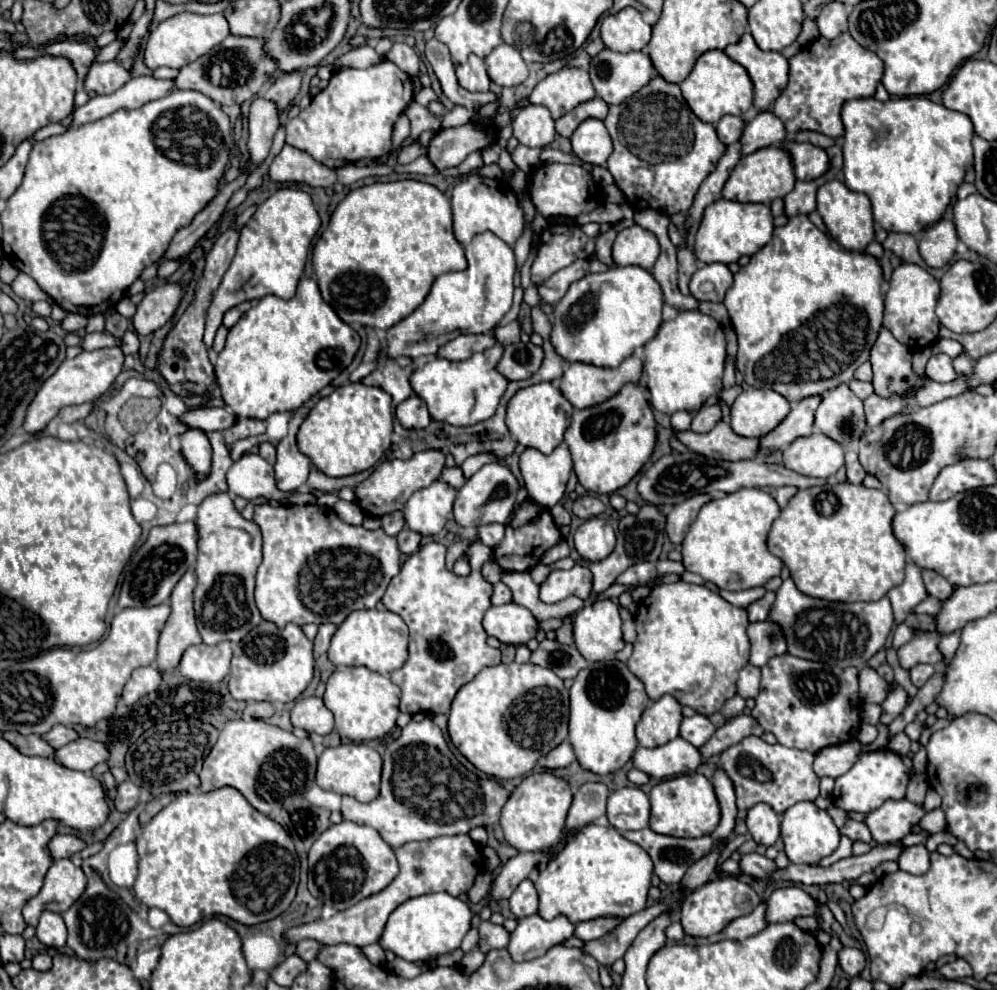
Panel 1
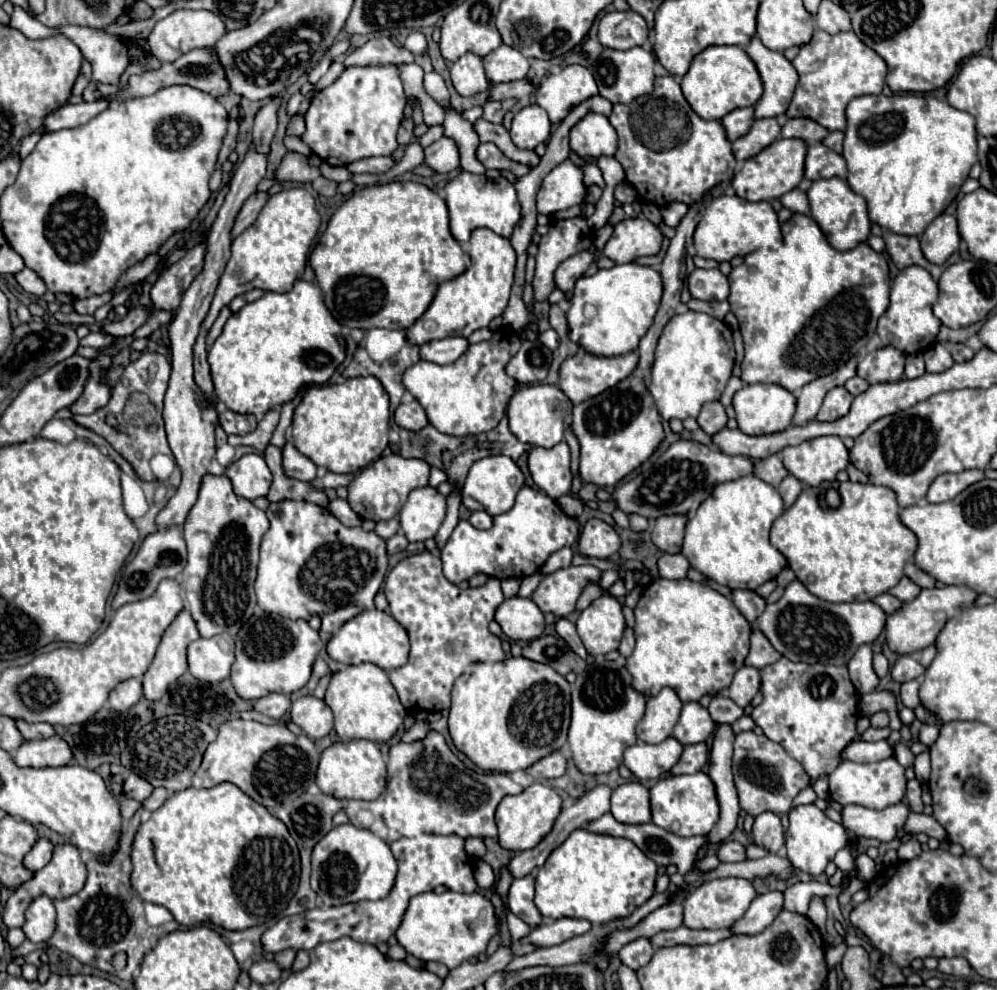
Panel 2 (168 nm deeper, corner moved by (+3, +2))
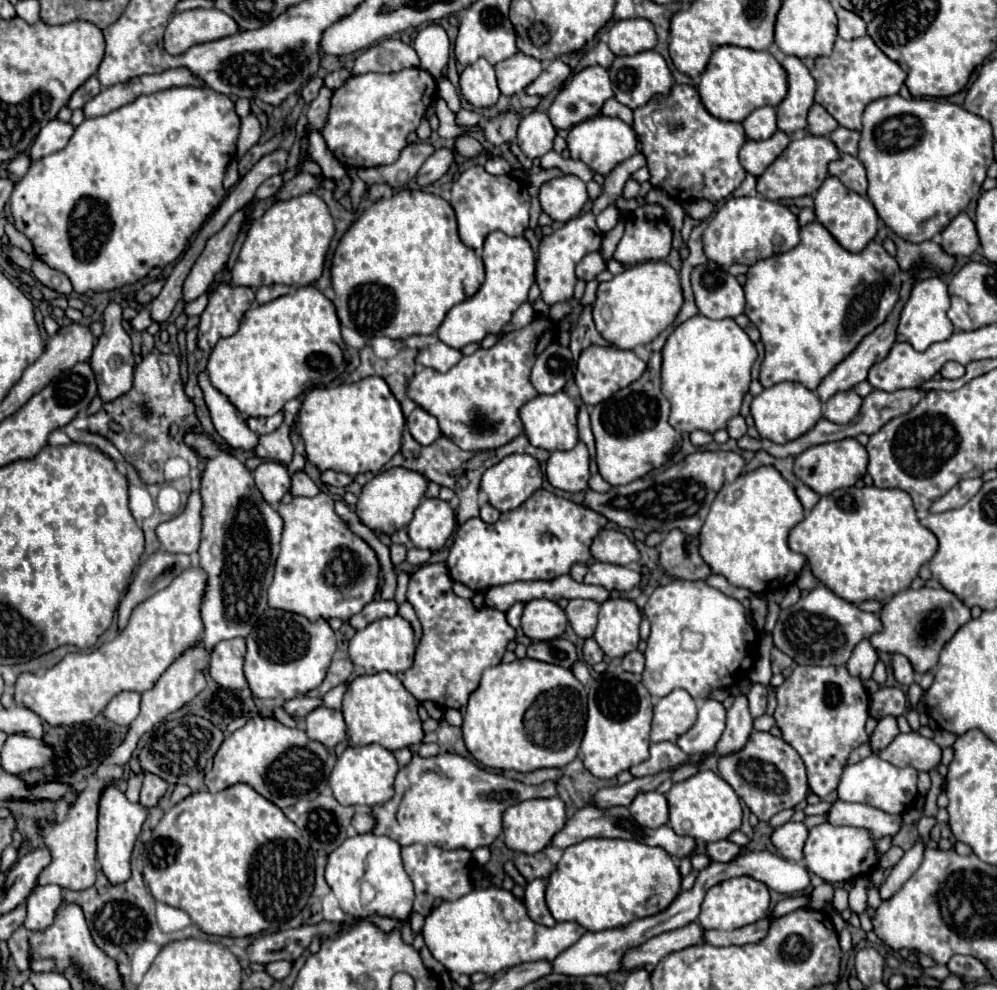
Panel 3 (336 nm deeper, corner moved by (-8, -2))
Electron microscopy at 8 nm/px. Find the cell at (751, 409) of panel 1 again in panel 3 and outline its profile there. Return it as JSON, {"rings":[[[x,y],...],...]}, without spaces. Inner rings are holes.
{"rings":[[[780,382],[772,388],[766,388],[762,394],[754,398],[752,416],[762,438],[784,444],[788,440],[800,438],[822,418],[822,400],[812,390],[804,388],[804,384]]]}

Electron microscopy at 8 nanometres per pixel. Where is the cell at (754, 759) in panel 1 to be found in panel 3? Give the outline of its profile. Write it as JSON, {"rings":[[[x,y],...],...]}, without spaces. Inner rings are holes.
{"rings":[[[754,730],[748,738],[748,744],[740,752],[720,756],[718,772],[736,790],[736,794],[746,802],[746,806],[760,820],[766,820],[766,822],[780,810],[798,806],[808,794],[806,766],[800,754],[782,738],[776,738],[770,732]]]}

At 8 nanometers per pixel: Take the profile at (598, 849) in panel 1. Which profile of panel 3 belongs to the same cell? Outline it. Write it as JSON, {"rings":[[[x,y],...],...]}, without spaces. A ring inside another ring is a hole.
{"rings":[[[588,838],[564,850],[556,870],[548,878],[546,904],[558,922],[576,922],[590,932],[602,932],[610,928],[624,928],[632,920],[662,912],[680,894],[680,882],[682,876],[674,856],[664,852],[660,846],[648,846],[638,840],[622,838]]]}

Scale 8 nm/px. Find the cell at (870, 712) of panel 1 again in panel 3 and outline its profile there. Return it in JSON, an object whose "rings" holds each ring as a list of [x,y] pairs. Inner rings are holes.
{"rings":[[[880,688],[870,696],[870,716],[880,720],[884,716],[900,716],[906,712],[906,696],[900,688]]]}

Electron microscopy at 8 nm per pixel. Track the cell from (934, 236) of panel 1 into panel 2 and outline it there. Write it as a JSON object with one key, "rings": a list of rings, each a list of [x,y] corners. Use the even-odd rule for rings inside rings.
{"rings":[[[941,214],[929,228],[921,234],[921,250],[931,264],[945,264],[945,260],[959,248],[959,232],[955,216]]]}

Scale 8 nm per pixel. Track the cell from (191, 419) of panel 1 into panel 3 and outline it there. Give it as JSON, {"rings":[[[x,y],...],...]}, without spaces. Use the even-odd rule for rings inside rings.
{"rings":[[[278,412],[270,418],[248,418],[248,426],[250,430],[258,432],[258,434],[270,434],[272,430],[276,430],[284,420],[284,412]]]}

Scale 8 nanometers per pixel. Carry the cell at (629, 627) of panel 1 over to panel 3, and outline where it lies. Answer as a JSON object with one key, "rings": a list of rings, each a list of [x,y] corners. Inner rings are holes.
{"rings":[[[638,650],[626,654],[622,658],[622,668],[626,672],[632,672],[632,674],[642,674],[642,670],[644,670],[644,656]]]}

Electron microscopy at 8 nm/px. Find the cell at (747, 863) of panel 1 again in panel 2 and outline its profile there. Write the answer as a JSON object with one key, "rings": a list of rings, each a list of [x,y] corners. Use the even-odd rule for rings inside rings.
{"rings":[[[727,840],[719,846],[717,856],[719,856],[721,862],[741,862],[741,860],[747,858],[745,846],[741,842],[731,842],[731,840]]]}

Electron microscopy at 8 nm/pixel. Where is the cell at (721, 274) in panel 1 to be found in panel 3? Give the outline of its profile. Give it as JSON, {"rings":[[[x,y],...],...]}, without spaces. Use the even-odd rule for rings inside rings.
{"rings":[[[708,264],[696,266],[692,270],[692,290],[700,314],[712,320],[736,318],[744,312],[744,290],[738,280],[722,268]]]}

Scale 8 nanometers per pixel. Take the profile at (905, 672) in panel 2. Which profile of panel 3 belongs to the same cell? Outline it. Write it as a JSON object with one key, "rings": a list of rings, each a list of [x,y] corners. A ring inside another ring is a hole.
{"rings":[[[892,654],[892,672],[894,672],[894,678],[896,678],[898,684],[910,686],[910,684],[914,682],[912,664],[910,664],[908,658],[902,656],[902,654]]]}

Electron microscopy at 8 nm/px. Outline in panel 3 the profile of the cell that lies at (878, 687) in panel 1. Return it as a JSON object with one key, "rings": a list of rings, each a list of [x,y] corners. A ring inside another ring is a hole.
{"rings":[[[862,640],[860,644],[856,644],[846,668],[848,668],[848,672],[852,672],[852,676],[868,680],[872,676],[876,662],[878,662],[876,650],[872,648],[872,644],[868,640]]]}

